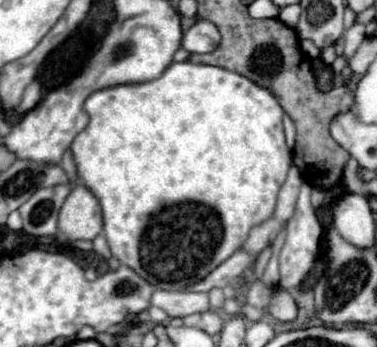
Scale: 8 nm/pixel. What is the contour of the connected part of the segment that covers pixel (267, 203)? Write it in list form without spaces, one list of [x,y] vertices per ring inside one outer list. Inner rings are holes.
[[[189,61],[171,63],[169,69],[165,69],[165,73],[153,81],[95,91],[85,101],[85,111],[89,113],[89,125],[73,139],[71,151],[77,165],[77,175],[93,191],[103,207],[103,233],[111,249],[111,258],[117,258],[117,267],[113,270],[125,265],[155,285],[155,291],[183,291],[193,287],[197,281],[203,281],[209,271],[213,271],[217,265],[221,265],[221,261],[229,259],[237,249],[241,249],[253,225],[261,225],[261,221],[271,217],[277,203],[277,193],[285,183],[287,171],[291,167],[291,151],[285,145],[283,109],[279,101],[267,89],[261,89],[261,85],[249,81],[247,77],[211,65],[195,65]]]

